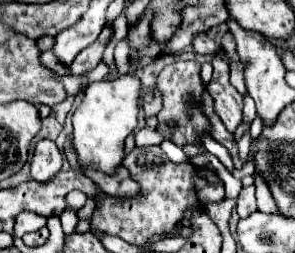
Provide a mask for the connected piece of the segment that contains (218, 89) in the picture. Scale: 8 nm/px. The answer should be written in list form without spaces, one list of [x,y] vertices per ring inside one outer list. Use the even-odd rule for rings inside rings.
[[[213,57],[213,79],[207,91],[215,101],[215,113],[219,113],[227,131],[235,133],[241,123],[243,95],[229,83],[229,65],[221,57]]]

